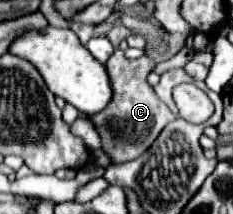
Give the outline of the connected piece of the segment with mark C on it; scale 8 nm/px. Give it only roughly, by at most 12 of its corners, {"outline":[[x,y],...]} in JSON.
{"outline":[[107,60],[113,100],[89,118],[115,164],[139,158],[175,114],[147,76],[155,62]]}

